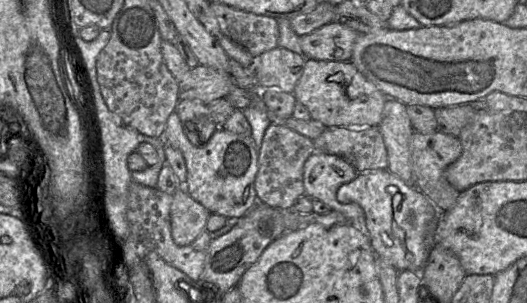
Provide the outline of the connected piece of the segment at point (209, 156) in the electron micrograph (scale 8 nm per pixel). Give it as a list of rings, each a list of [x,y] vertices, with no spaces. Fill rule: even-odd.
[[[172,112],[166,122],[163,140],[178,149],[185,160],[187,178],[184,188],[211,214],[240,219],[257,204],[255,179],[258,173],[258,153],[252,137],[219,128],[203,147],[194,146],[187,138],[177,113]]]

